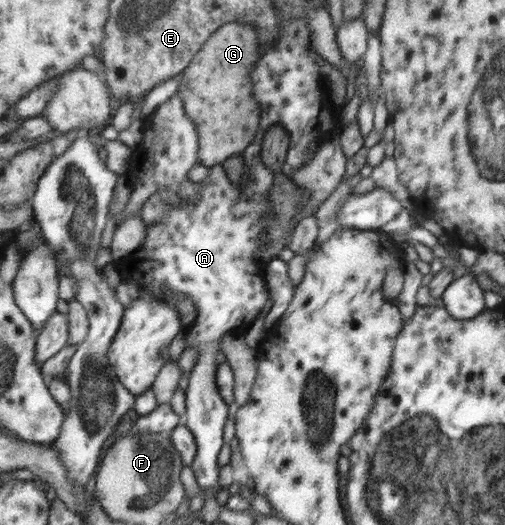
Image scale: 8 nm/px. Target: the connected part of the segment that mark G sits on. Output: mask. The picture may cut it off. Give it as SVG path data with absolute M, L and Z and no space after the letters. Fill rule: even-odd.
M228 21L211 34L207 44L182 73L179 93L192 122L199 130L200 163L207 167L228 162L230 156L242 154L252 142L252 130L258 124L258 106L250 96L248 70L263 56L256 26ZM242 84L242 86L234 86ZM252 126L252 128L250 128Z

